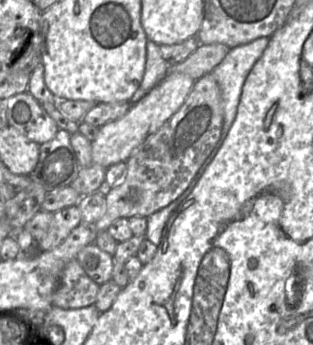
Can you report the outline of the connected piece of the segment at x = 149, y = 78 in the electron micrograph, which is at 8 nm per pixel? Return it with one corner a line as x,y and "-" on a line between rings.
148,40
146,43
146,63
142,82
129,102
133,105
146,96
168,74
169,65
161,57
159,45

